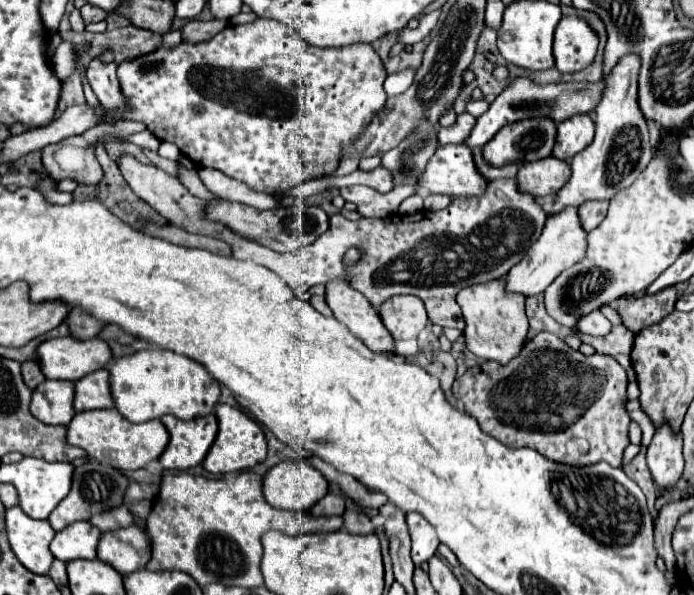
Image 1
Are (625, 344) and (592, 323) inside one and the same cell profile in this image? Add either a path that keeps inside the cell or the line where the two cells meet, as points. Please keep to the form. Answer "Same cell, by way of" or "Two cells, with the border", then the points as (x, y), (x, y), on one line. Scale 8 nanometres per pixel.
Two cells, with the border (576, 327), (582, 333), (590, 334), (591, 336), (601, 337), (605, 334), (608, 334), (611, 331), (611, 328), (613, 328), (613, 325)

